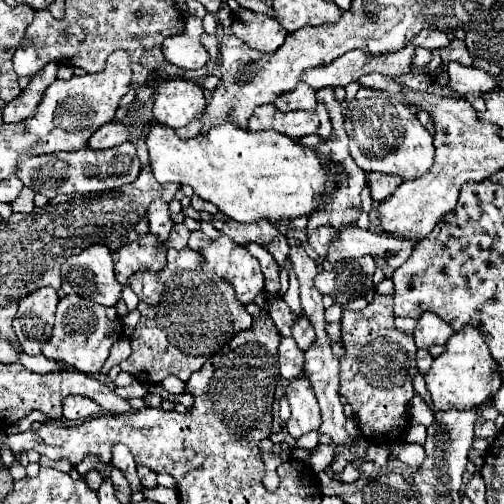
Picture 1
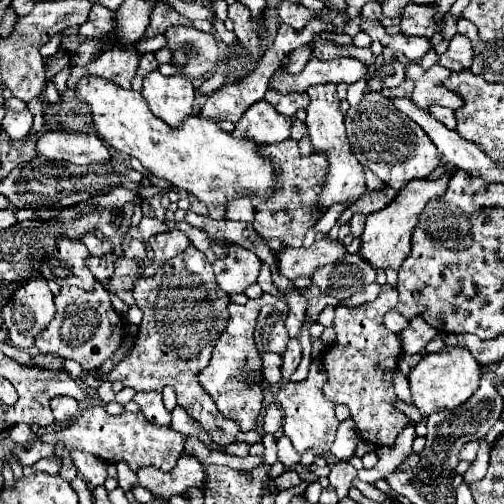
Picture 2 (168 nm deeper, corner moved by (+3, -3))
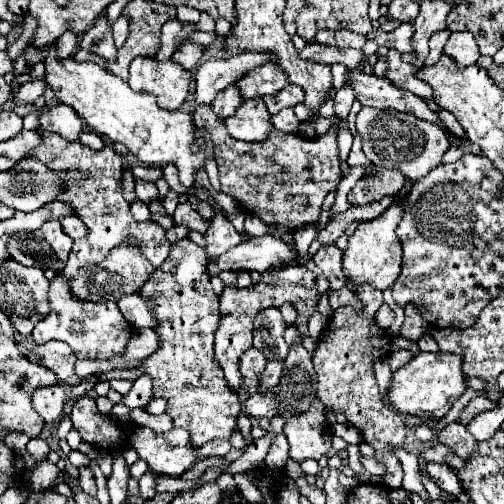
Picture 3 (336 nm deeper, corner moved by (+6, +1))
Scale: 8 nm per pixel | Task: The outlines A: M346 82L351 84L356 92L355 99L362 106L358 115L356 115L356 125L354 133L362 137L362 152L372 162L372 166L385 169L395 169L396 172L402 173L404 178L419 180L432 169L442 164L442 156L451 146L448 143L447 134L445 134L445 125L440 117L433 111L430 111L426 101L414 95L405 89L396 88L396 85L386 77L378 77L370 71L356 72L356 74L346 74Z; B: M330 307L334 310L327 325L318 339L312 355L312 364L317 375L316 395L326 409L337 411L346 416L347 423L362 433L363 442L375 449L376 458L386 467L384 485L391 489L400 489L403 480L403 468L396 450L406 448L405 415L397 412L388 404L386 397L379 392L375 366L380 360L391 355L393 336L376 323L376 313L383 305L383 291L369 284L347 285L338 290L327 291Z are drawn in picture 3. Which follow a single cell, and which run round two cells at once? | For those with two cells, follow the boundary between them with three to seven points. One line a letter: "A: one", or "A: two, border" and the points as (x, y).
A: two, border (363, 106), (395, 108), (400, 111), (409, 112), (423, 120), (438, 124), (444, 130)
B: two, border (352, 287), (352, 293), (361, 307), (357, 309), (350, 304), (343, 304), (334, 310)

